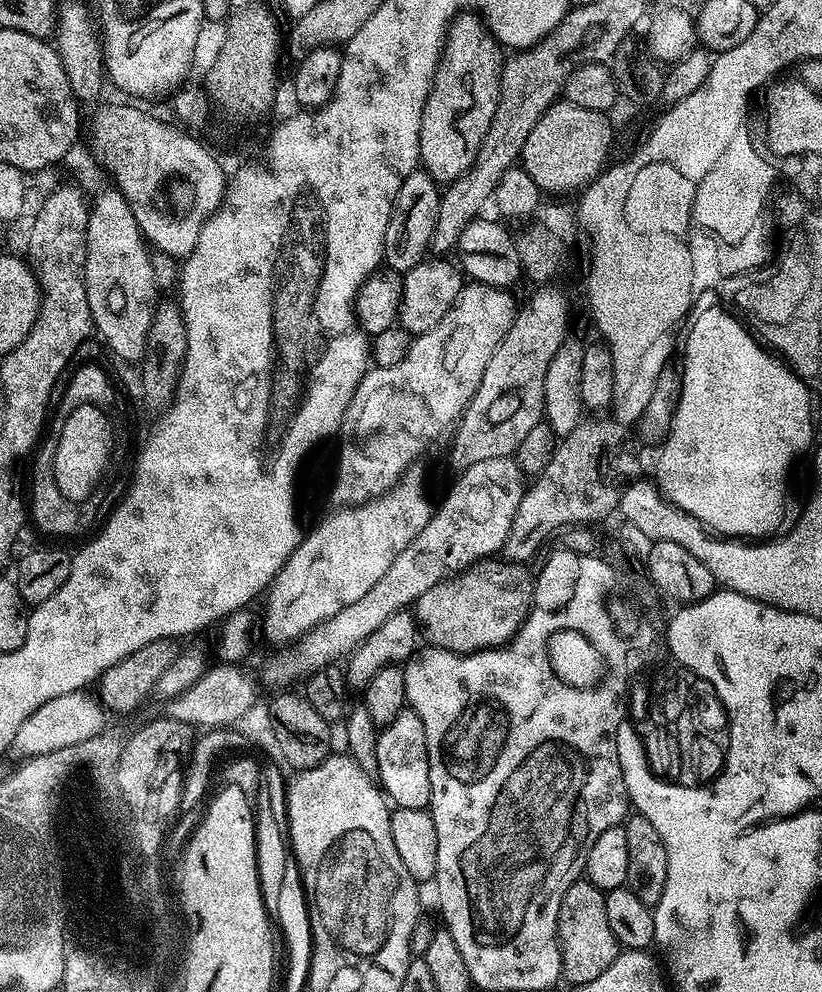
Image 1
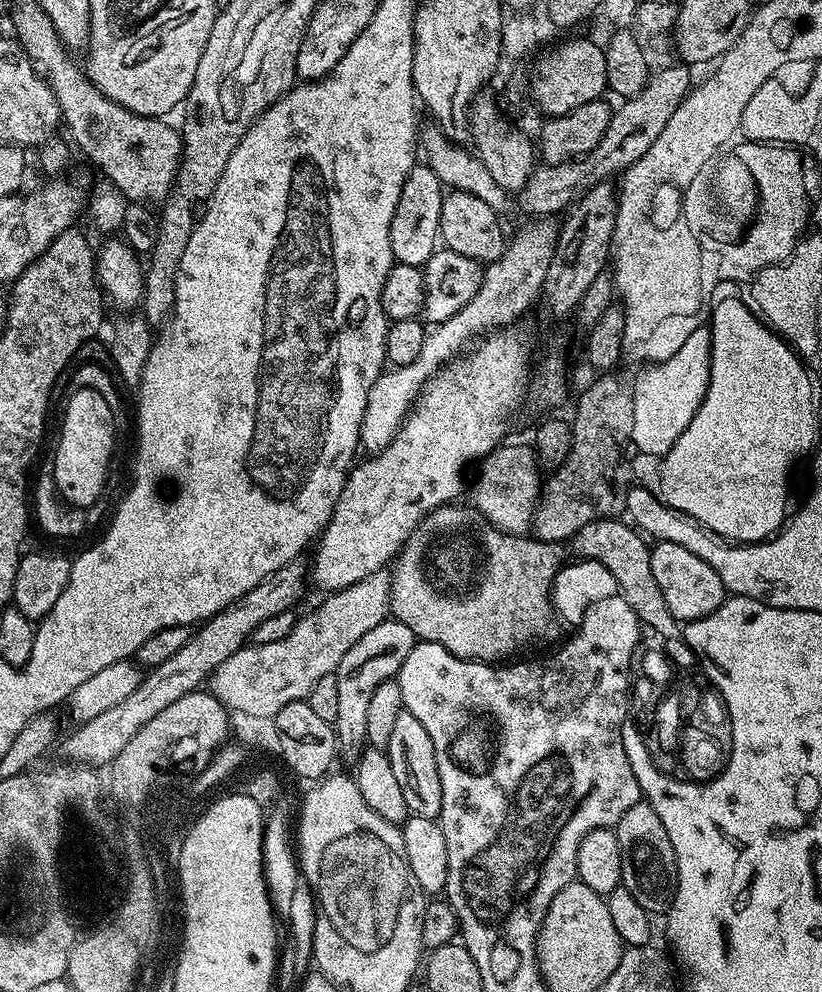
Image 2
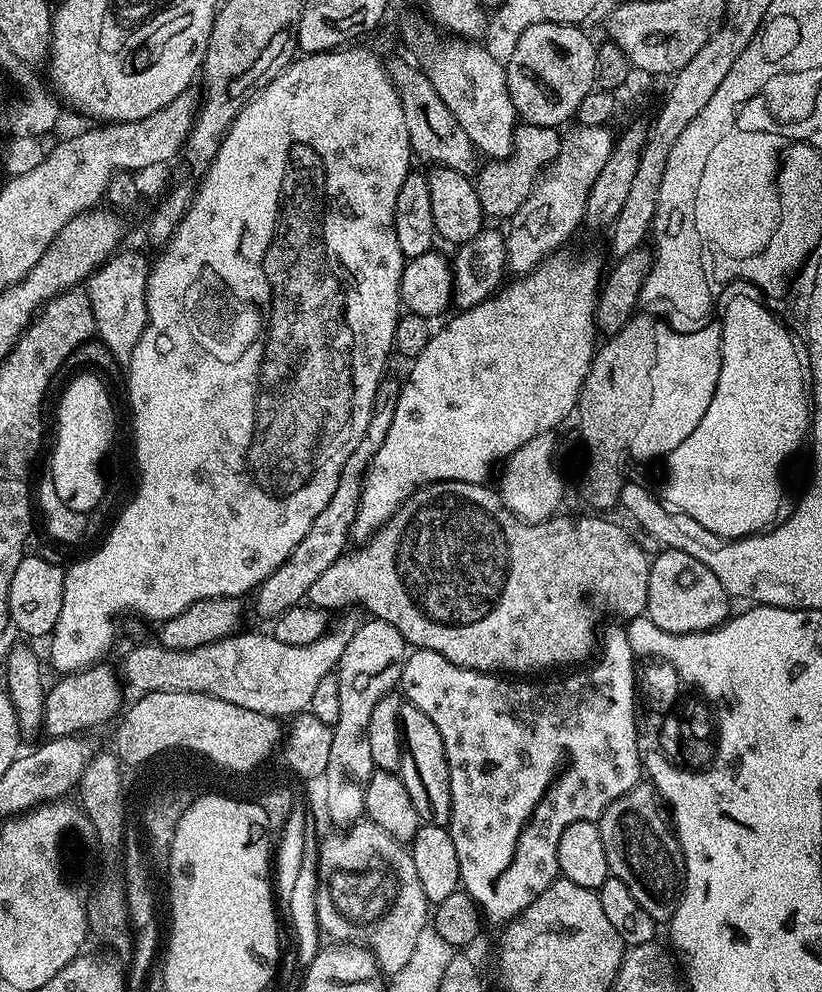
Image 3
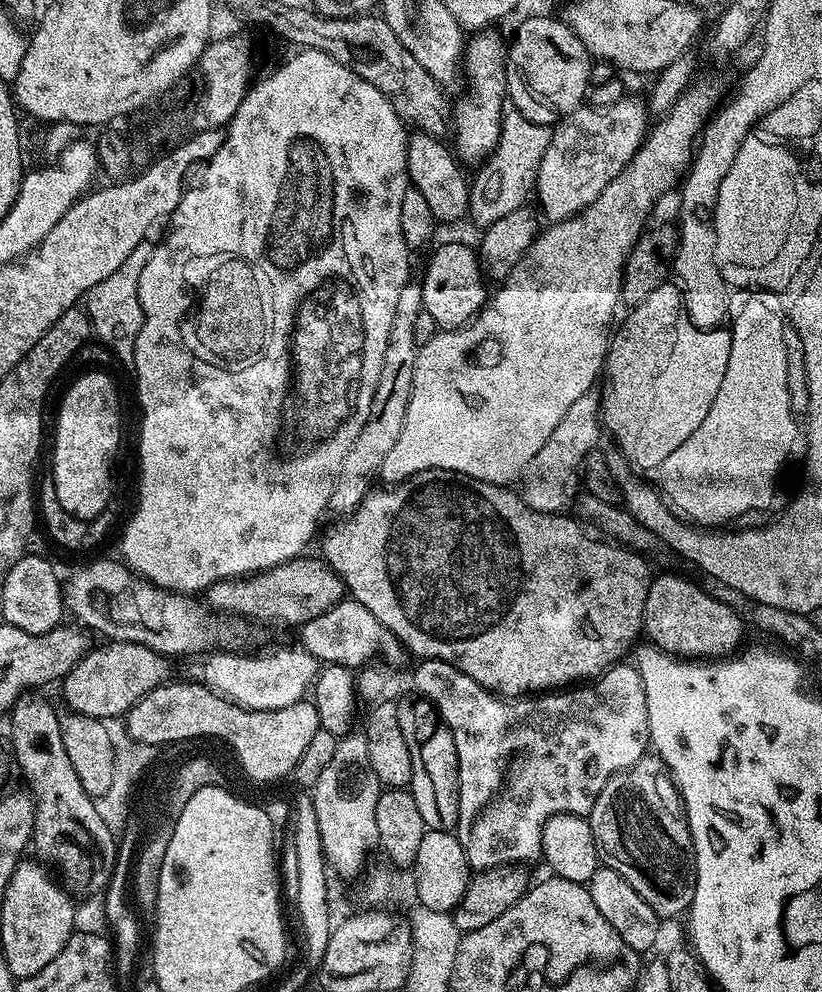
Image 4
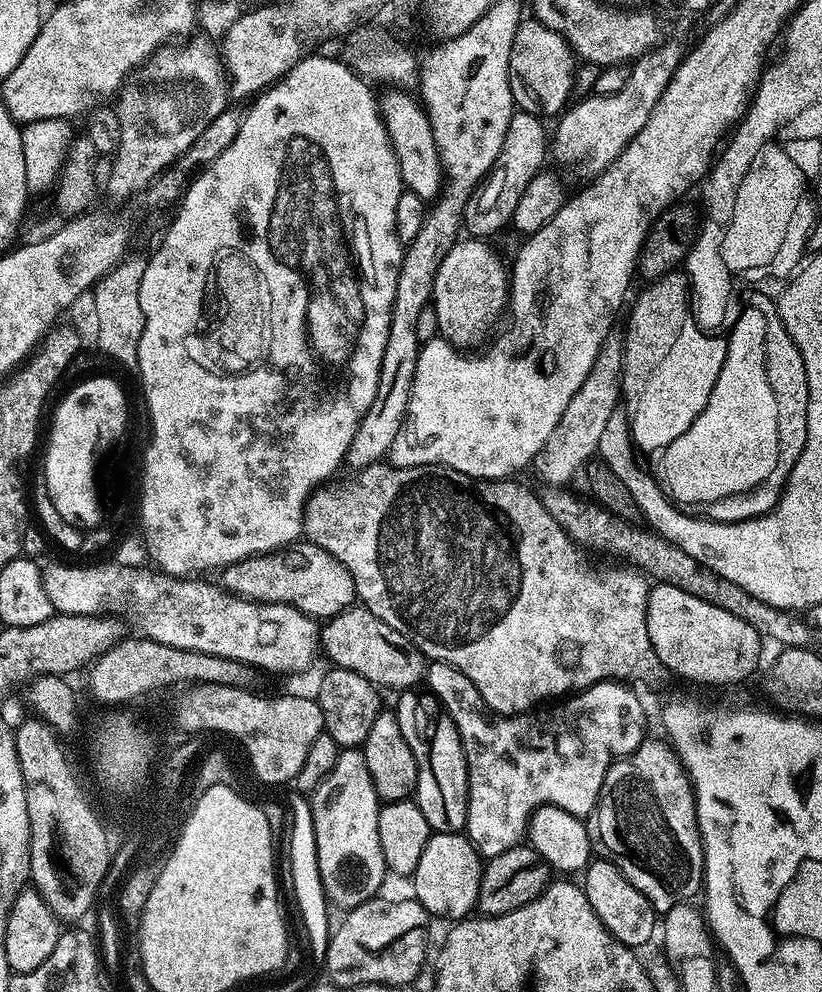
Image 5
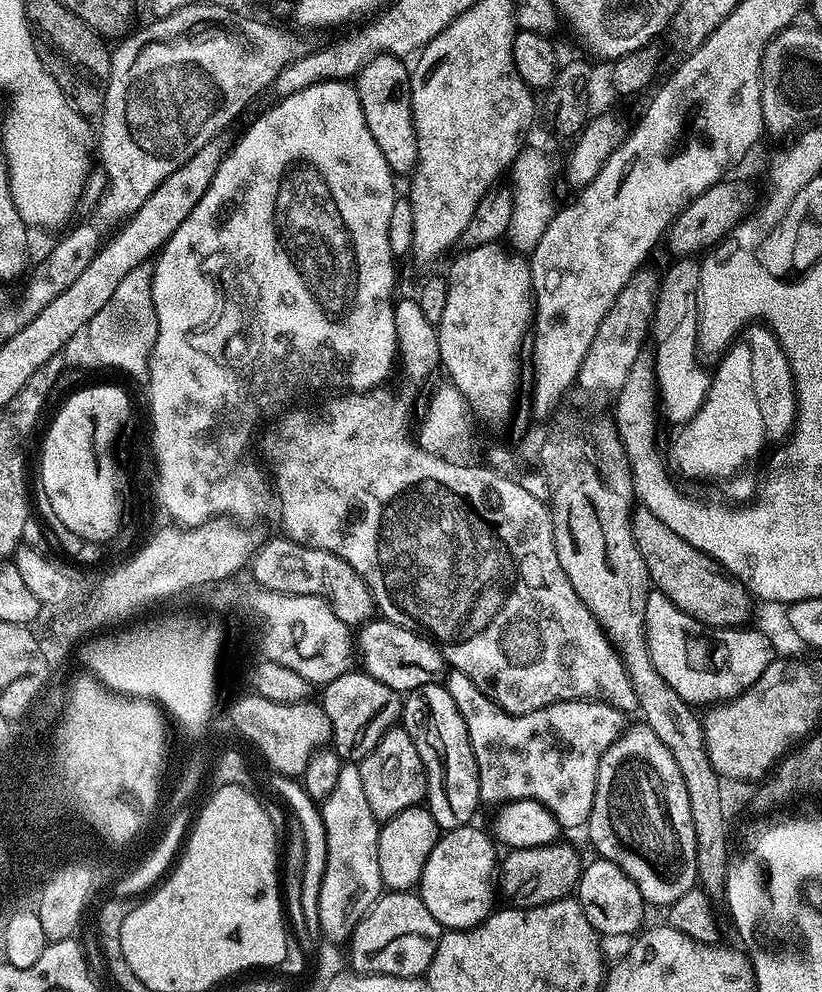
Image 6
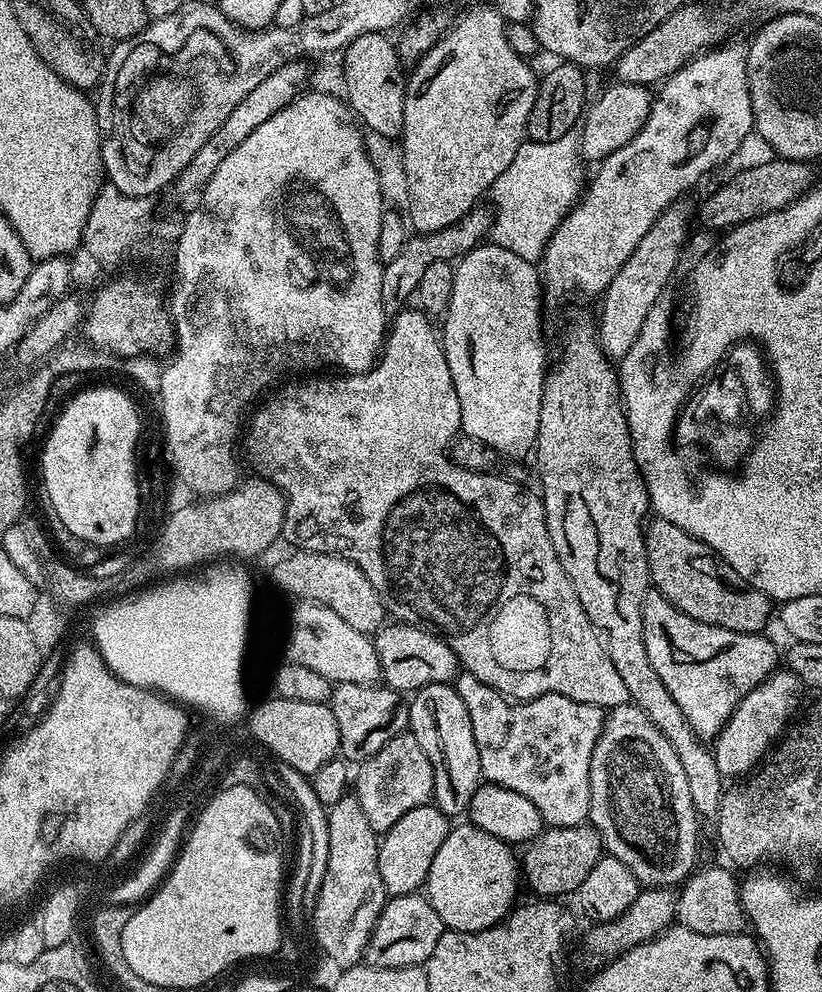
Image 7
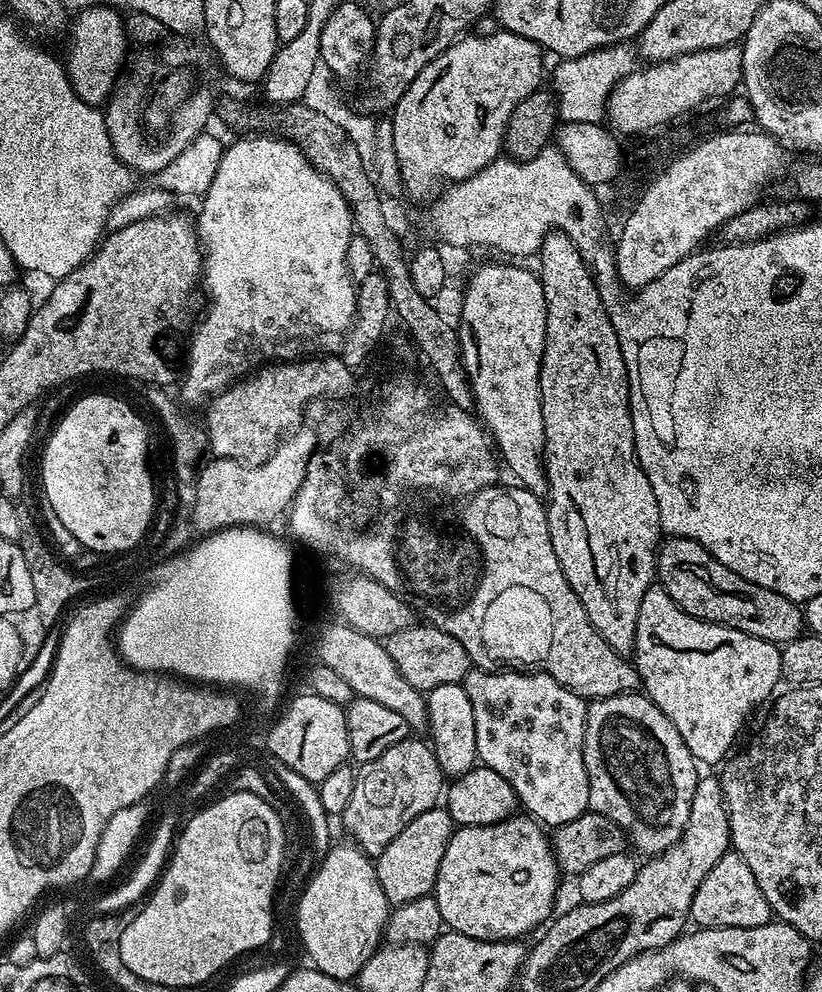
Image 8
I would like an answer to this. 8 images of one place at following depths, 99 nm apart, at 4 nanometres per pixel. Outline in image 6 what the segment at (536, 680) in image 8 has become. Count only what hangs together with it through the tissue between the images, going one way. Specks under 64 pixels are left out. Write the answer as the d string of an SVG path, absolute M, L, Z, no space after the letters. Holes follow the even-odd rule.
M455 670L449 671L446 676L446 687L450 698L454 698L454 702L458 706L458 710L462 714L462 718L466 722L466 730L470 734L470 746L474 750L474 762L478 762L478 786L480 787L480 798L485 805L487 804L496 804L495 806L503 806L509 804L511 800L536 800L539 804L544 804L548 808L553 810L561 810L560 808L581 808L581 810L587 810L594 806L594 790L596 789L596 779L598 778L598 762L602 758L602 754L606 754L608 747L620 737L620 733L624 731L626 727L626 716L625 713L620 712L614 705L609 704L602 700L597 700L595 698L589 698L587 700L559 700L556 704L556 712L560 712L560 718L564 720L564 744L558 744L558 748L562 750L562 754L558 758L550 758L550 762L540 756L528 756L530 760L524 764L512 764L512 738L502 738L506 730L516 730L516 724L512 722L512 719L515 718L514 714L510 714L506 710L502 710L498 707L495 702L490 698L486 698L486 694L482 694L478 690L478 686L474 686L474 682L470 682L470 678L466 678L464 672L457 672Z

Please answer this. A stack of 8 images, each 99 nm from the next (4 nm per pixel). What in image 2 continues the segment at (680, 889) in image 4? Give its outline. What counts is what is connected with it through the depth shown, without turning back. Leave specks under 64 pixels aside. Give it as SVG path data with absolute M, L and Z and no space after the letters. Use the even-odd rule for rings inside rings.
M641 802L622 814L614 831L622 854L622 887L630 890L649 914L667 913L676 897L678 862L674 858L674 846L670 846L670 834L666 834L666 826L662 826L662 818L658 818L651 804Z

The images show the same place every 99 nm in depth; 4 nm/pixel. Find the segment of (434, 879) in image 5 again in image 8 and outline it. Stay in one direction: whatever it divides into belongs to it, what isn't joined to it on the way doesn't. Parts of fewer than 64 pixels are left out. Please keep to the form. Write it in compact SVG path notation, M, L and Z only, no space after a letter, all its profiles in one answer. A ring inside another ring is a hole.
M513 814L507 820L486 826L460 826L453 831L450 842L446 846L446 854L442 854L442 866L438 866L438 878L434 889L438 910L442 914L445 925L451 931L461 932L475 940L520 940L527 932L534 931L536 927L539 929L553 915L552 903L556 900L558 867L553 853L553 841L550 839L549 833L546 834L543 831L547 832L533 817L527 814Z

